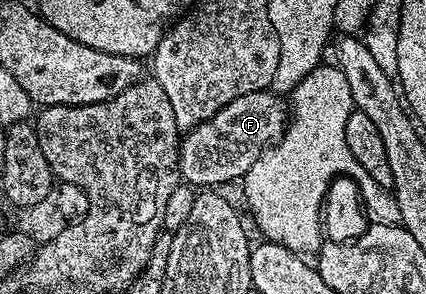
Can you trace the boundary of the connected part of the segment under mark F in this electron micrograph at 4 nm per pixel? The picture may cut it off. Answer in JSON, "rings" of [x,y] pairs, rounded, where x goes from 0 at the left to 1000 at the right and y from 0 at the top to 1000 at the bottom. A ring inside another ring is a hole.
{"rings":[[[638,306],[552,330],[552,344],[523,357],[505,398],[432,449],[415,551],[423,605],[455,643],[509,643],[521,633],[516,622],[573,612],[580,575],[669,456],[678,405],[671,340]]]}

